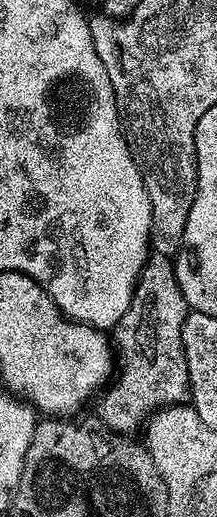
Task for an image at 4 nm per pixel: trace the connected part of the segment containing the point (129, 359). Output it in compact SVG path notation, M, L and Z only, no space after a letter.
M149 253L138 276L130 308L126 308L126 316L122 316L114 327L114 358L119 366L118 373L94 402L95 417L116 434L135 435L135 430L137 433L157 410L181 405L189 397L188 369L182 348L182 324L188 313L182 288L178 288L173 259L167 254Z

